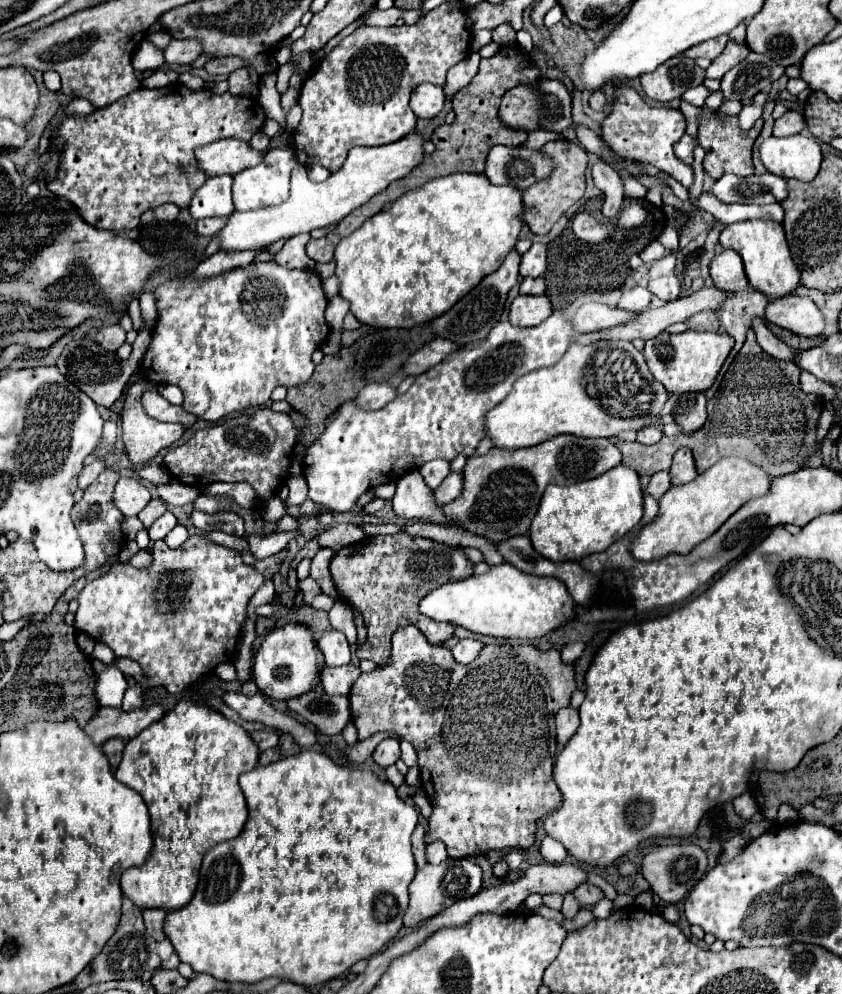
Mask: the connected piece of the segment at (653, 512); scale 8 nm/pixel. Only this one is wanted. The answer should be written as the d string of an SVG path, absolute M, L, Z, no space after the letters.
M644 492L644 516L640 520L640 526L642 524L650 524L652 518L656 518L656 516L658 516L658 500Z

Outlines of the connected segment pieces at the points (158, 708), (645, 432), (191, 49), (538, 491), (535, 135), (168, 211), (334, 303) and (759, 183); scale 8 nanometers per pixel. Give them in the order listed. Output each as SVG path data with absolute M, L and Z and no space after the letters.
M152 704L150 708L138 708L130 712L124 710L112 712L112 708L100 708L84 730L94 740L96 746L102 746L110 738L130 740L138 736L140 730L158 722L160 716L164 716L164 712L166 708L162 704Z
M648 426L648 428L642 428L642 430L638 432L636 440L638 440L640 444L656 444L662 436L664 436L664 434L662 434L660 428L656 428L656 426Z
M170 40L162 52L168 64L192 64L200 56L200 44L196 40Z
M562 434L542 444L518 450L490 450L486 456L470 456L464 466L464 492L460 500L444 506L452 520L460 520L464 530L480 534L490 542L526 534L548 484L576 484L596 478L622 464L620 450L608 438L578 438Z
M536 130L536 132L532 132L530 136L528 136L528 140L526 140L526 148L534 148L534 150L538 150L538 148L542 148L546 142L550 142L550 140L558 140L560 138L560 134L552 134L552 132L544 132L544 130Z
M162 204L158 208L154 208L150 214L154 214L156 220L176 220L180 208L176 204Z
M334 296L330 302L328 302L328 308L326 308L326 324L330 326L332 332L342 332L342 322L344 322L344 316L346 312L350 310L350 304L346 300L342 300L340 296Z
M768 172L762 176L724 174L714 182L708 194L716 196L724 204L772 204L784 200L786 180Z

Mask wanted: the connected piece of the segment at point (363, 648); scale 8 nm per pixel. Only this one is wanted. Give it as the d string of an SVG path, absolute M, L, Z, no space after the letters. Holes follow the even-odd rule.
M398 532L394 536L368 536L356 544L338 550L330 562L332 582L340 600L354 606L364 616L364 624L368 628L366 642L360 644L356 650L356 656L360 660L368 658L374 660L378 666L386 666L390 662L392 650L390 638L398 626L414 624L428 638L428 642L436 646L454 636L456 626L422 616L418 604L428 592L444 586L446 582L456 582L472 576L474 564L468 560L464 548L460 546L446 546L440 542L426 542L422 546L416 542L422 540L414 540L404 532ZM408 584L416 584L416 594L404 592Z

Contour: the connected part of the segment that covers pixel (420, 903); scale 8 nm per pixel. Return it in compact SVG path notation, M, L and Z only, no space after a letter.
M448 858L444 860L444 864L438 866L426 864L422 870L416 872L416 878L410 884L410 906L404 916L404 924L408 928L416 928L428 918L450 908L452 904L476 896L480 890L482 890L482 870L470 858Z

